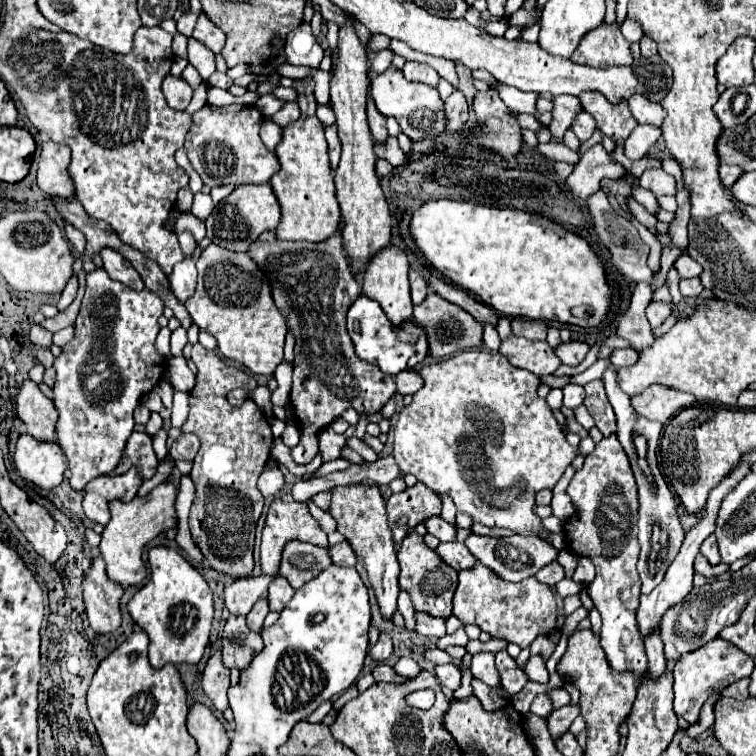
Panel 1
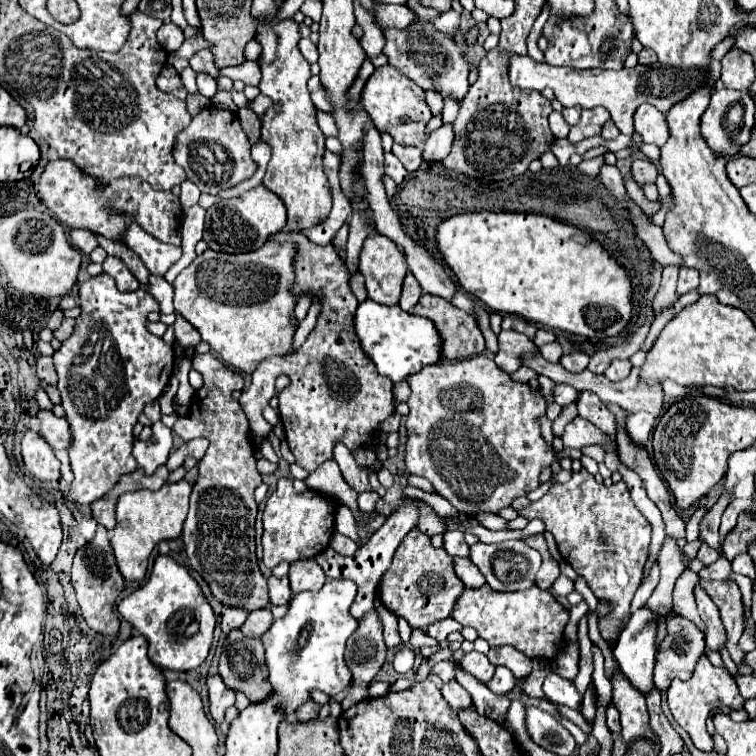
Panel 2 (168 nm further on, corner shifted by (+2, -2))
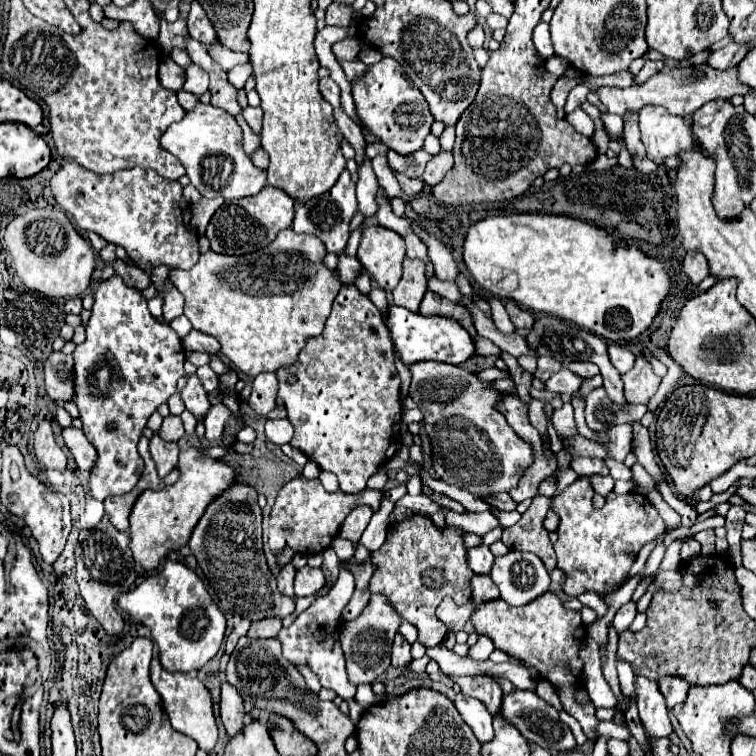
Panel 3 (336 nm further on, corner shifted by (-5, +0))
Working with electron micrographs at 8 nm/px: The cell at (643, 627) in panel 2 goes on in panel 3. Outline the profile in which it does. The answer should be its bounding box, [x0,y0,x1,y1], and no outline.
[635,677,673,739]

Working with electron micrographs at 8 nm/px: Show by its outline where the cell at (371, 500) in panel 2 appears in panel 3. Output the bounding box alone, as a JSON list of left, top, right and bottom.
[339,505,373,543]

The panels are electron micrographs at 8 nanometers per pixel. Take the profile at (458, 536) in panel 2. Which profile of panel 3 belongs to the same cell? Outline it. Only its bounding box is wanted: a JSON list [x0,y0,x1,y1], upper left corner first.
[467,545,495,575]

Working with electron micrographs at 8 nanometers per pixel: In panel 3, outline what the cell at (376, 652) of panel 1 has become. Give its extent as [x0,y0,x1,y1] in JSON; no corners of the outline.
[339,593,403,685]

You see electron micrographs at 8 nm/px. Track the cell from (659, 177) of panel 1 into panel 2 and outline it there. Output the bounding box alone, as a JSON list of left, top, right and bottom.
[632,159,658,187]

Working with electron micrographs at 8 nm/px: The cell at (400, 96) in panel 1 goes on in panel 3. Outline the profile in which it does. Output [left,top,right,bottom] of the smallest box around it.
[351,57,435,155]

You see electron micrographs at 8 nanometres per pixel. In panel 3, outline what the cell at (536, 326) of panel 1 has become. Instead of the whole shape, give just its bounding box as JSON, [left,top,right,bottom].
[505,301,535,329]

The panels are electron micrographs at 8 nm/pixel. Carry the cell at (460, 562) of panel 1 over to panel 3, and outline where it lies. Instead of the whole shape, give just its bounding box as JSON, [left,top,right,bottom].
[471,575,499,603]

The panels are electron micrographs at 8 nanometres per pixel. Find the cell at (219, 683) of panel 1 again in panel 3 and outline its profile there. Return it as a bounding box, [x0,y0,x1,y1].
[221,683,245,737]

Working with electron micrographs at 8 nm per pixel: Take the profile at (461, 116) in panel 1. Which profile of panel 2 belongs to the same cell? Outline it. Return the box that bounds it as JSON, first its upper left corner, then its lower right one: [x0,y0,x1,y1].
[424,123,454,161]

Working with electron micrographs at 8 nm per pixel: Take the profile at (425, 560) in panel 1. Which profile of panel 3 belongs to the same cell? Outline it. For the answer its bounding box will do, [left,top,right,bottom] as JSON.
[371,515,471,647]

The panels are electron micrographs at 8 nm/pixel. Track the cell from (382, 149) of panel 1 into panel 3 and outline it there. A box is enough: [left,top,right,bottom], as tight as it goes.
[395,173,425,197]

